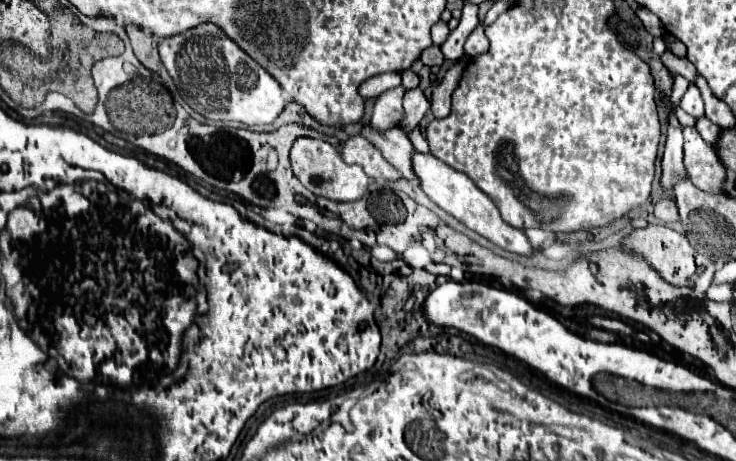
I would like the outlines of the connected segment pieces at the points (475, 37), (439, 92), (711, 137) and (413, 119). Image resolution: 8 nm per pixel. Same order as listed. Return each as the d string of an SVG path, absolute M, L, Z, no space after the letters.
M478 25L468 37L468 41L464 45L464 53L466 53L466 57L478 57L486 51L488 51L488 39L484 35L484 27Z
M456 61L448 69L444 81L434 89L434 93L432 93L432 113L434 113L436 119L442 119L442 117L450 115L450 97L452 97L456 85L460 81L460 75L462 75L464 67L466 67L466 61Z
M700 117L700 119L696 121L696 129L698 129L700 137L702 137L708 145L712 145L712 143L718 139L718 133L720 133L720 127L714 125L708 117Z
M410 89L404 95L404 123L402 129L406 133L410 133L414 129L414 123L420 123L420 119L426 115L426 111L430 109L430 103L424 95L422 89Z

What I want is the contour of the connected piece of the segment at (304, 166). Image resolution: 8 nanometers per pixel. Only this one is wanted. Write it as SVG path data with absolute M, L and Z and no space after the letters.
M298 139L292 147L290 161L292 161L292 171L300 179L300 183L304 183L306 189L310 189L316 195L322 195L322 197L328 197L334 201L356 201L366 193L368 177L360 169L360 165L344 163L340 151L334 149L326 141Z

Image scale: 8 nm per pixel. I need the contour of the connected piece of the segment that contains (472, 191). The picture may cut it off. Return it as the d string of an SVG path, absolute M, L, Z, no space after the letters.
M414 153L414 171L420 179L420 185L424 189L424 193L446 213L450 213L452 217L456 217L460 223L464 223L468 229L476 231L478 235L486 237L488 241L496 243L502 249L508 249L512 253L518 255L534 255L534 247L528 241L528 237L524 235L524 231L510 227L502 217L498 207L494 205L494 201L480 191L472 179L456 169L450 169L448 165L444 165L440 159L436 159L434 155L422 155L422 153Z

